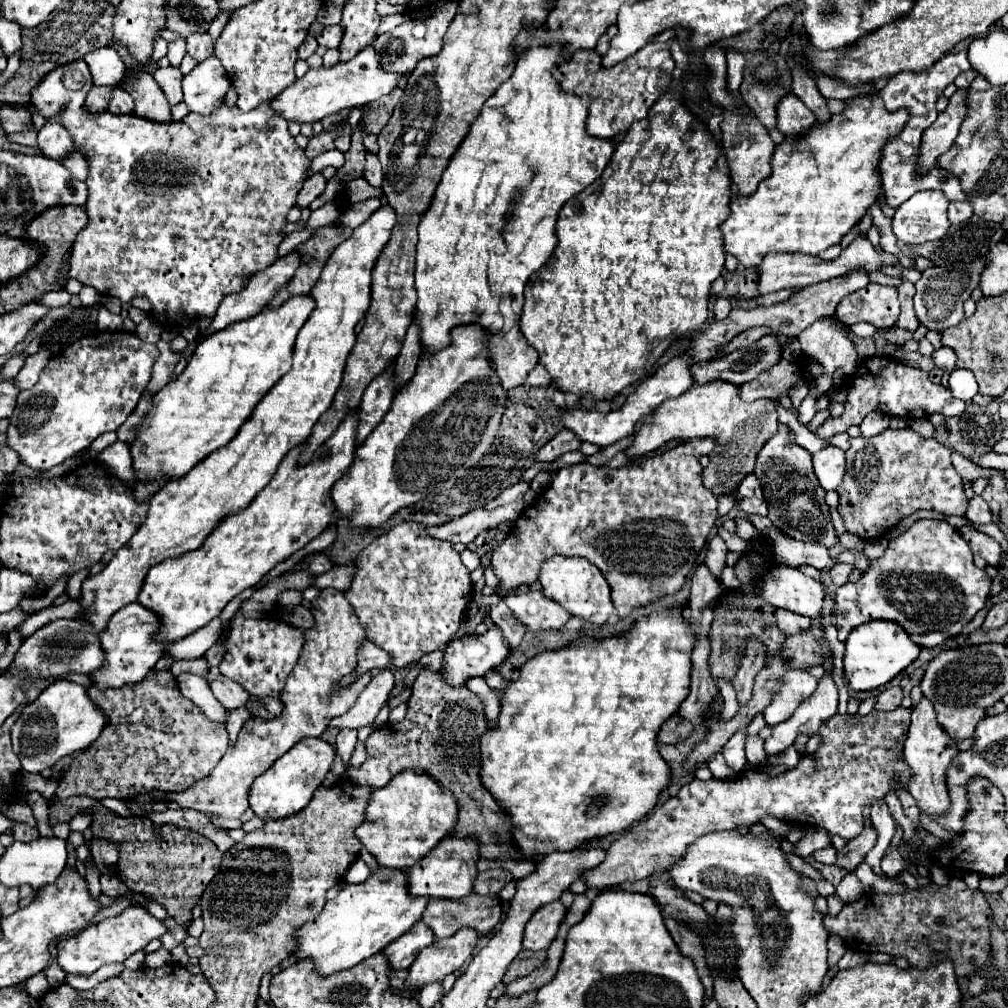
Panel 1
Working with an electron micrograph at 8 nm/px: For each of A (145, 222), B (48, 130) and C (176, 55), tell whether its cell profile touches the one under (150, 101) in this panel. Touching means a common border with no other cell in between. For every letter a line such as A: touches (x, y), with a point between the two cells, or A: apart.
A: touches (150, 119)
B: apart
C: apart

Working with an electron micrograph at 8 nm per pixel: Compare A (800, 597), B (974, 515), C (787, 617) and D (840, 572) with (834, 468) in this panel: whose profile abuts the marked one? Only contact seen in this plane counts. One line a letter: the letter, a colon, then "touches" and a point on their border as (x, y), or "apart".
A: apart
B: apart
C: apart
D: apart

